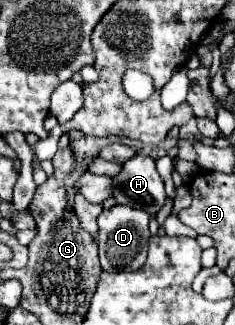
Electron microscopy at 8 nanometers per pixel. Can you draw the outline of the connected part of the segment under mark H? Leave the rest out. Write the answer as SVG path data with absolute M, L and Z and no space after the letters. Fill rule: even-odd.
M146 155L128 159L114 177L114 199L154 217L166 203L164 181L156 171L156 161Z

